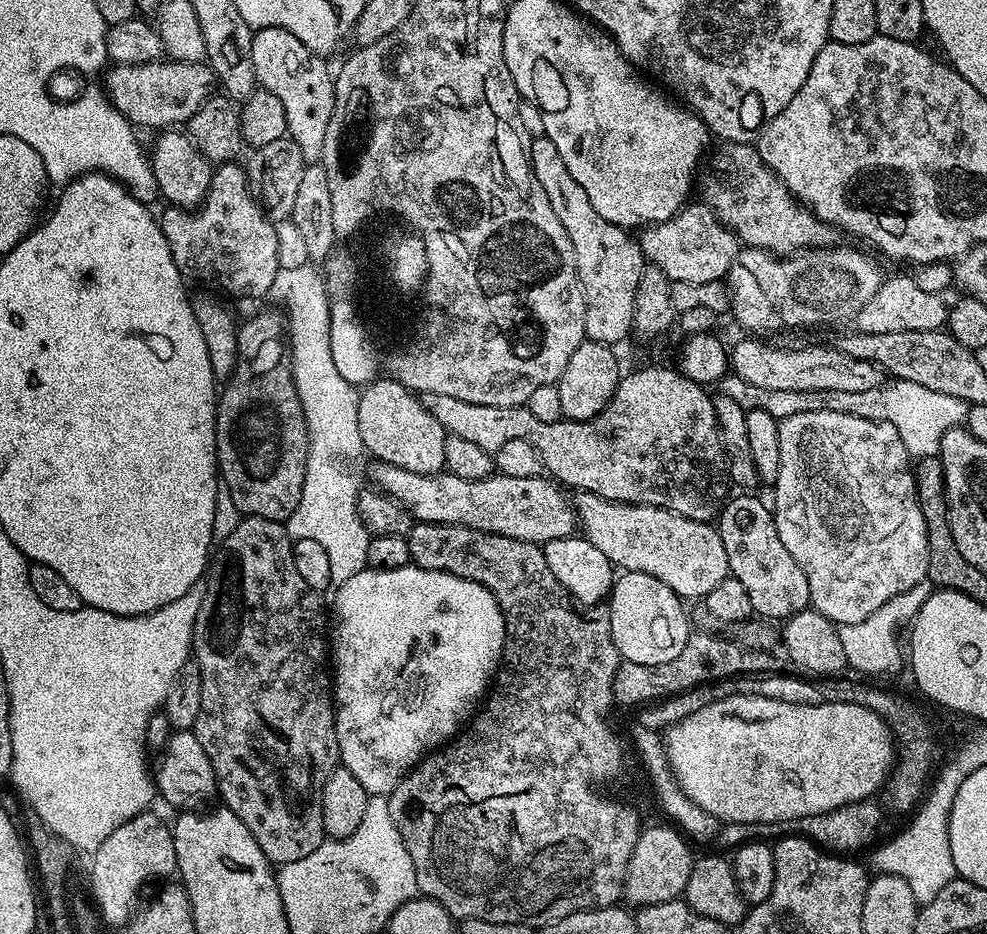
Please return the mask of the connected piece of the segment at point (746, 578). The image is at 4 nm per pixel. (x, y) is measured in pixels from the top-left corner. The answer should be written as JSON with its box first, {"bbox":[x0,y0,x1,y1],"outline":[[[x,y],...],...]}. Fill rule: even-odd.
{"bbox":[718,494,810,622],"outline":[[[756,494],[736,495],[720,509],[718,517],[718,531],[722,546],[726,546],[731,579],[742,582],[757,617],[765,616],[760,618],[783,622],[797,616],[810,604],[810,582],[806,582],[802,566],[794,562],[794,554],[790,554],[782,538],[778,538],[773,509],[769,505],[767,508],[758,497],[752,496]]]}

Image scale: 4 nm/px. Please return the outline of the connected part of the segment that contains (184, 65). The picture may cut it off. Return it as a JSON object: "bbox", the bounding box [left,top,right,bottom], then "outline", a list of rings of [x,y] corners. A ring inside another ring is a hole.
{"bbox":[102,58,218,130],"outline":[[[167,58],[154,60],[151,64],[112,64],[103,73],[102,79],[104,95],[133,126],[140,127],[141,124],[144,128],[156,128],[155,130],[168,130],[173,126],[187,125],[188,119],[208,101],[218,84],[216,75],[207,63],[171,61]]]}

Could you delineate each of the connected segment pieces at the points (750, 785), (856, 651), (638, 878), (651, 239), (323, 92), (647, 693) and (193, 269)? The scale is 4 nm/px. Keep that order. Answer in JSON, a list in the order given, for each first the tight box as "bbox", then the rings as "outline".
[{"bbox":[666,690,897,824],"outline":[[[740,690],[735,696],[717,700],[713,698],[700,710],[695,710],[689,717],[682,718],[678,723],[667,729],[666,753],[676,787],[685,797],[708,813],[709,817],[727,824],[752,823],[786,823],[791,820],[804,819],[814,814],[826,814],[830,810],[845,808],[848,804],[856,804],[875,797],[885,786],[885,781],[892,773],[897,761],[897,743],[893,729],[879,716],[875,707],[866,704],[847,704],[846,702],[824,702],[820,705],[795,705],[791,702],[779,701],[765,694],[751,696]]]},{"bbox":[839,580,934,676],"outline":[[[931,580],[918,582],[918,586],[910,586],[908,592],[890,598],[890,602],[882,602],[874,614],[862,618],[862,622],[839,625],[842,638],[842,650],[846,650],[847,667],[857,668],[860,672],[869,672],[872,676],[884,676],[891,670],[892,664],[900,660],[896,653],[896,631],[900,628],[900,620],[911,621],[920,613],[920,607],[932,597],[934,585]]]},{"bbox":[622,827,694,905],"outline":[[[645,827],[641,831],[624,875],[622,896],[625,901],[629,900],[629,905],[657,904],[683,897],[686,881],[690,878],[694,852],[688,849],[689,841],[675,827],[668,827],[671,828]]]},{"bbox":[638,202,742,282],"outline":[[[689,202],[666,222],[647,225],[639,233],[638,243],[651,267],[662,270],[669,281],[678,282],[724,280],[737,263],[736,251],[742,248],[736,235],[703,202]]]},{"bbox":[252,28,336,162],"outline":[[[262,28],[253,35],[252,61],[257,85],[270,90],[270,94],[275,94],[282,102],[282,110],[286,112],[287,139],[295,142],[305,162],[319,161],[322,146],[326,146],[326,126],[330,126],[330,114],[334,114],[336,101],[336,81],[333,69],[328,69],[329,61],[302,46],[302,42],[298,42],[290,30],[281,28]]]},{"bbox":[612,632,784,706],"outline":[[[704,632],[689,633],[686,645],[681,653],[668,662],[653,666],[623,661],[615,674],[612,687],[613,699],[620,705],[639,706],[658,702],[671,696],[683,694],[693,688],[701,687],[724,679],[739,677],[738,674],[776,674],[784,666],[783,659],[774,655],[769,649],[751,648],[741,641],[724,640]]]},{"bbox":[158,162,280,297],"outline":[[[236,162],[221,164],[213,171],[210,190],[199,208],[165,207],[165,212],[159,213],[158,223],[166,238],[166,246],[170,246],[170,258],[174,258],[174,266],[178,266],[181,276],[189,281],[205,280],[208,284],[217,284],[236,296],[267,297],[276,273],[280,271],[276,226],[260,209],[260,204],[248,188],[247,171],[238,165]]]}]

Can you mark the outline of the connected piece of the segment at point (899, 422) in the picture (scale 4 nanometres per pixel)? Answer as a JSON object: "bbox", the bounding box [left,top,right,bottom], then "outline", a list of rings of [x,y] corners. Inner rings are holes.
{"bbox":[718,374,970,458],"outline":[[[727,374],[721,377],[719,381],[718,392],[719,395],[738,402],[738,406],[742,406],[747,413],[753,412],[756,408],[761,408],[766,410],[766,414],[770,414],[775,420],[779,421],[785,420],[790,414],[802,414],[806,410],[838,410],[846,414],[854,414],[858,418],[881,420],[890,426],[894,426],[894,430],[898,430],[909,456],[913,458],[937,455],[942,446],[944,435],[951,428],[961,427],[967,421],[970,407],[967,402],[958,400],[955,396],[938,394],[934,390],[926,390],[926,386],[918,386],[914,382],[898,379],[893,379],[891,382],[885,383],[874,390],[862,390],[861,392],[843,392],[842,390],[814,390],[813,392],[807,392],[806,390],[762,390],[758,386],[750,386],[750,382],[746,382],[744,378],[738,378],[734,374]]]}

